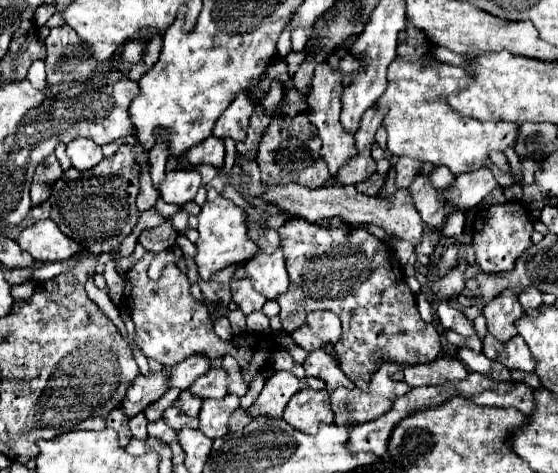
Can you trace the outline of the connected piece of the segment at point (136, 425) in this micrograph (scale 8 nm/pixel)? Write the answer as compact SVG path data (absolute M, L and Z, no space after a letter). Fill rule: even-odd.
M140 412L140 414L136 414L134 418L130 418L128 426L130 426L130 430L132 430L134 438L140 438L140 440L148 438L148 432L146 432L146 424L148 424L148 420L144 418L144 414L142 414L142 412Z

